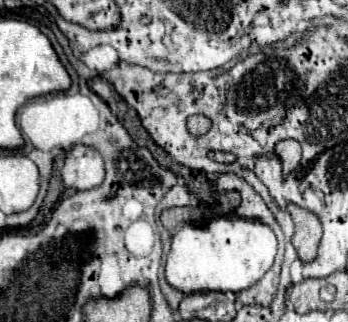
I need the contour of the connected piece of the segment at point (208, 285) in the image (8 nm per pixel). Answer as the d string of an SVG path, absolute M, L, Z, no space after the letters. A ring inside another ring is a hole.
M255 217L211 219L205 229L185 227L175 231L165 263L167 281L183 291L243 291L257 283L273 265L277 237L269 225Z

